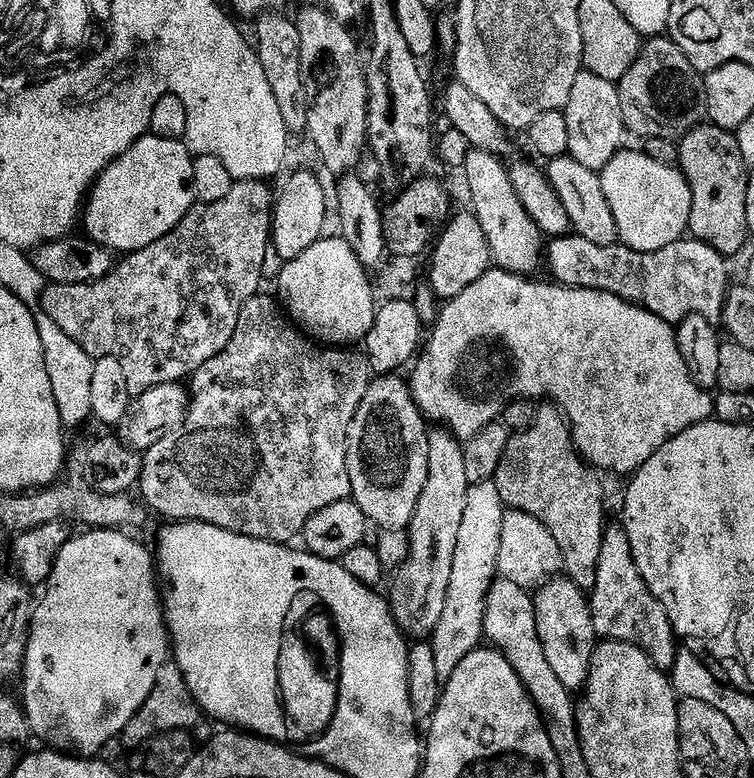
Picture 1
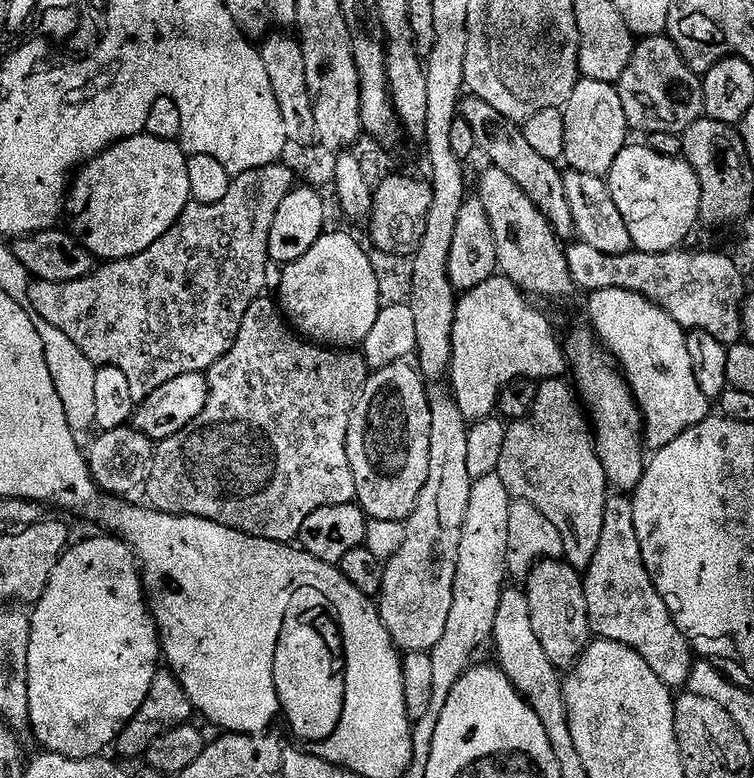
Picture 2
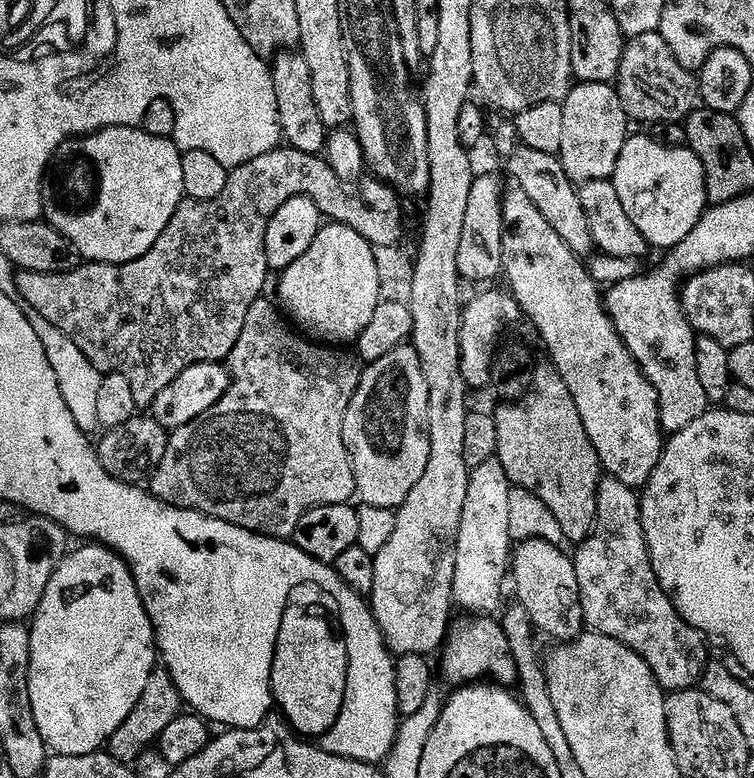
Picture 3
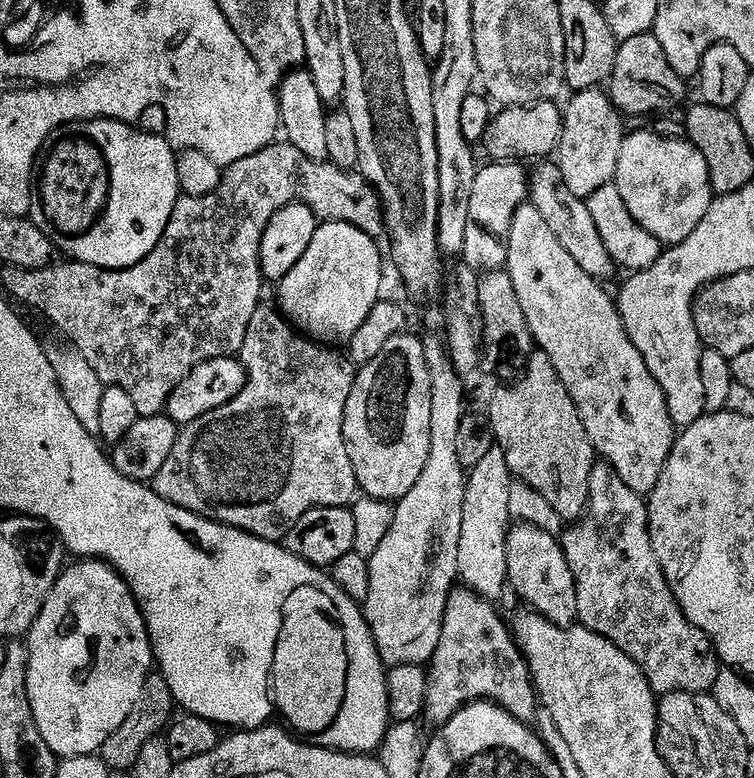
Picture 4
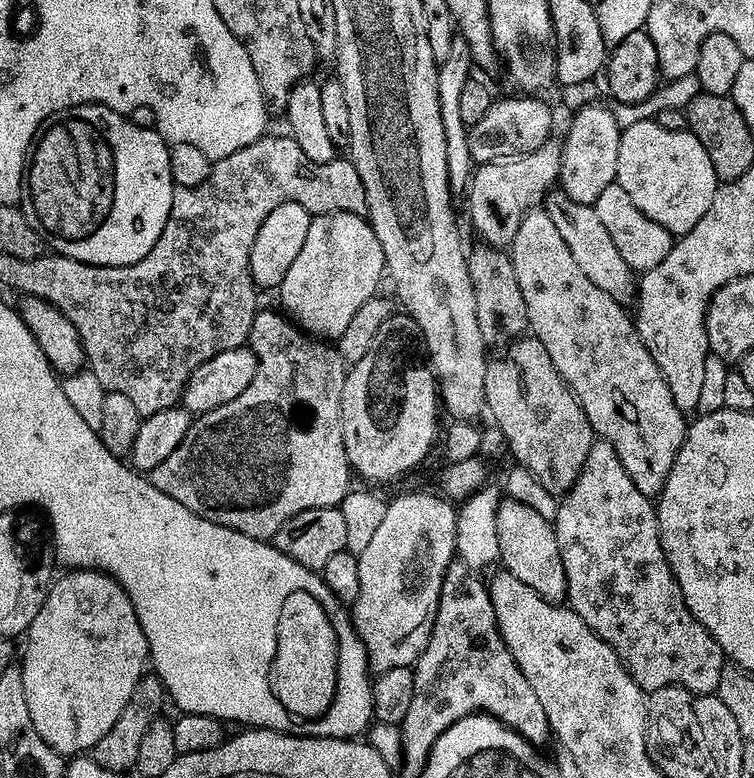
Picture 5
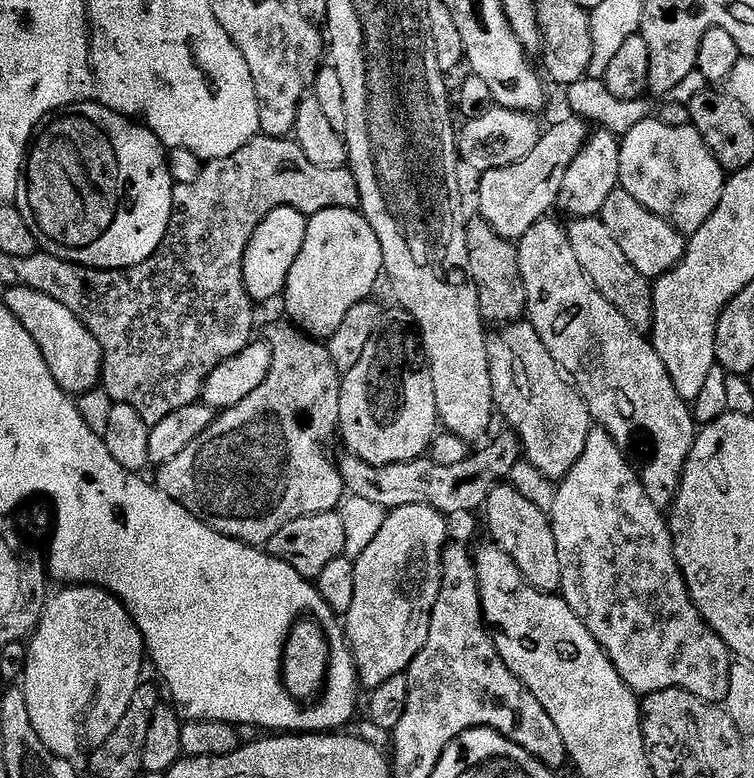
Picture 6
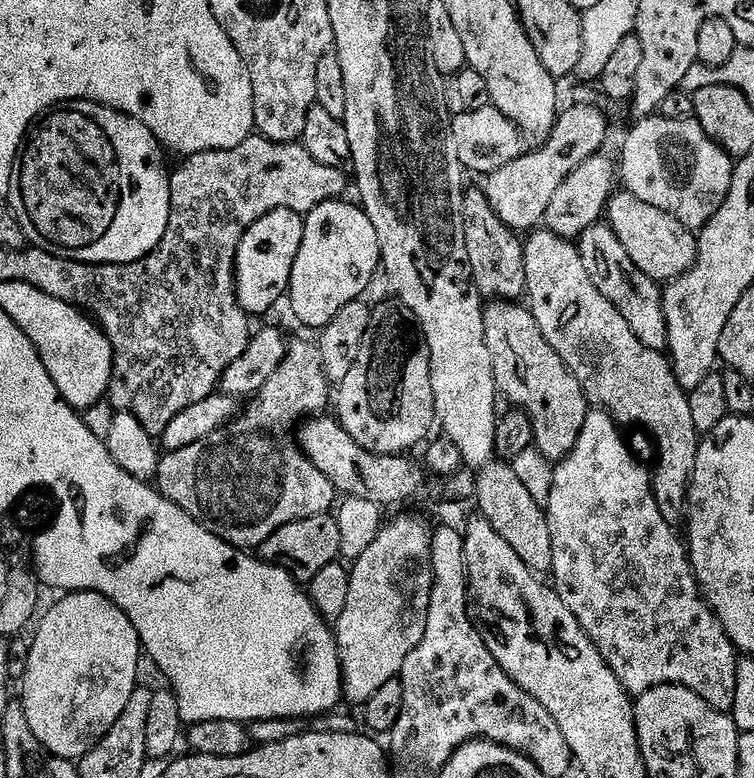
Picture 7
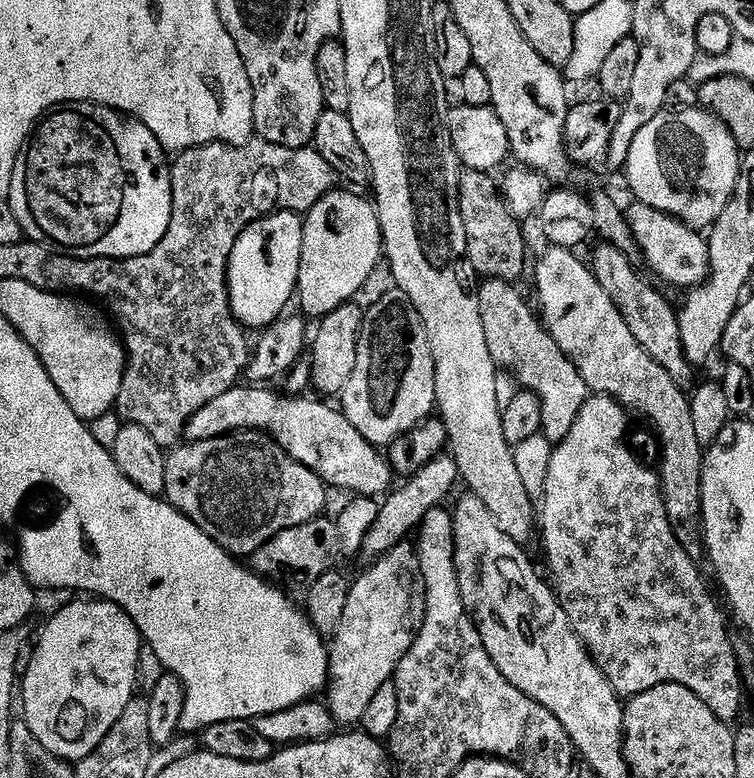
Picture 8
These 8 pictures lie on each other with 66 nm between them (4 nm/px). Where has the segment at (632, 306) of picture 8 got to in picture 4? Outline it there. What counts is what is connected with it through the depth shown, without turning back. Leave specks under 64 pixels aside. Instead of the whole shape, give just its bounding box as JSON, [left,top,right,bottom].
[528,162,618,282]

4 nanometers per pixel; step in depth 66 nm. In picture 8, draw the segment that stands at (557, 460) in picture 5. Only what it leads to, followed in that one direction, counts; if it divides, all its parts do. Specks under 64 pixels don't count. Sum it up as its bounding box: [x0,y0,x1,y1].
[478,279,589,446]

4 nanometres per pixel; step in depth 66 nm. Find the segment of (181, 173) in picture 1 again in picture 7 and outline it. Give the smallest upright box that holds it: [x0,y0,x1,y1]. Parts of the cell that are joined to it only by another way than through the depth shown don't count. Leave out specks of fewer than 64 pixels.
[8,100,170,264]

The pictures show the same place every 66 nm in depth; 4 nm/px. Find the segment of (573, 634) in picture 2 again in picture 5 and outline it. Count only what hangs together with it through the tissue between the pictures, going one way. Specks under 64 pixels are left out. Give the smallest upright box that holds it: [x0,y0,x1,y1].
[497,499,568,605]

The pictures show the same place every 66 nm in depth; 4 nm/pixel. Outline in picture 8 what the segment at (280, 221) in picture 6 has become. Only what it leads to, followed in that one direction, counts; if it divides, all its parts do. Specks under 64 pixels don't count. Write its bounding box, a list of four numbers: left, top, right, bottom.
[228,210,304,330]

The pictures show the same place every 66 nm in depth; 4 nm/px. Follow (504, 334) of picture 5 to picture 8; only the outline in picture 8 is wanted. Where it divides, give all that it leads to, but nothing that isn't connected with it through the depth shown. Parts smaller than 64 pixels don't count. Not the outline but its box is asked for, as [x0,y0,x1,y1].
[459,169,526,281]

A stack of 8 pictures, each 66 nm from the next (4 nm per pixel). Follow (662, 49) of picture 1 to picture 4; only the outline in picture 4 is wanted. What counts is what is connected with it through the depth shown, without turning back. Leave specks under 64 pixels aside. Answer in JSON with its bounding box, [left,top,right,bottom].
[606,33,685,117]

